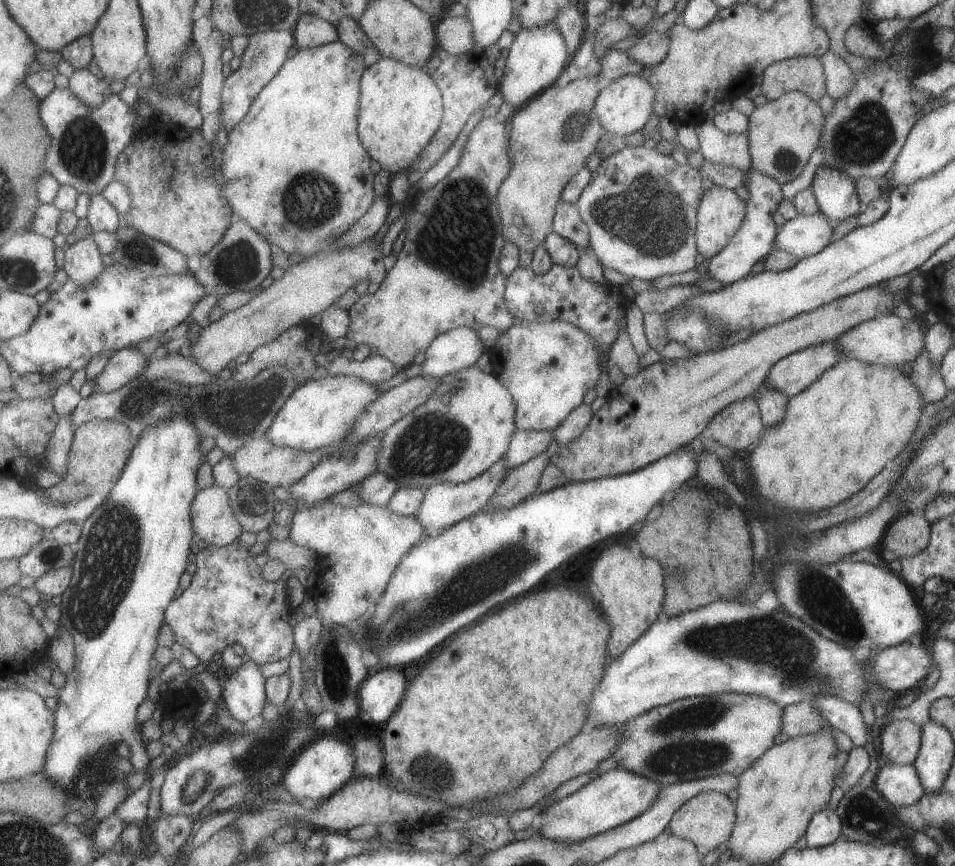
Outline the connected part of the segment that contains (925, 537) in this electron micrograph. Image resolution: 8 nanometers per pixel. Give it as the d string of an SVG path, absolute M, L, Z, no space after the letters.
M905 512L896 517L883 534L885 549L901 556L918 554L930 540L930 524L924 512Z

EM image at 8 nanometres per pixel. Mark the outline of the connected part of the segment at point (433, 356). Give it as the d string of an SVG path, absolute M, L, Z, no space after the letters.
M458 327L448 332L439 334L430 344L427 349L423 351L425 360L421 364L421 376L429 376L439 381L445 374L455 372L455 370L462 370L467 366L474 366L477 359L483 353L483 346L481 340L477 338L475 329L467 327Z

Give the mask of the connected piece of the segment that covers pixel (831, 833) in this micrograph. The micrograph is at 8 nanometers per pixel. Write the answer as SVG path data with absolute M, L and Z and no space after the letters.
M826 807L813 814L804 836L809 848L820 848L838 840L840 838L840 819L836 811Z

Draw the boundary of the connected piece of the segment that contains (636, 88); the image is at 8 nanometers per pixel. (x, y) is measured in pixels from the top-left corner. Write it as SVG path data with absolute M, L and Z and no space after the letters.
M627 74L615 78L605 88L601 88L593 100L592 113L595 114L596 121L599 122L604 132L615 136L629 135L640 130L649 120L654 97L655 90L651 88L651 84L647 84L639 75Z

